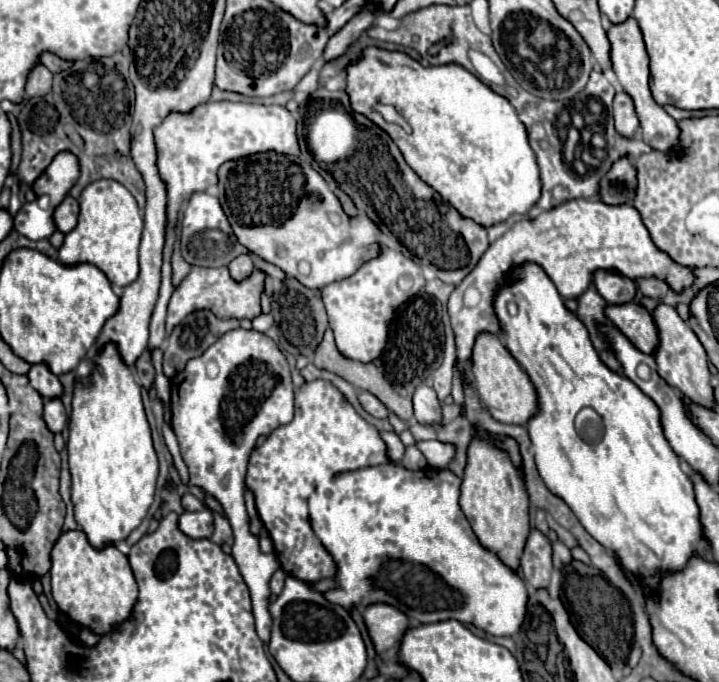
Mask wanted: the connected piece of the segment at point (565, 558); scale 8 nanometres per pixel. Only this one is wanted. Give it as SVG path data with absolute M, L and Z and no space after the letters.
M560 540L552 542L552 560L554 560L554 568L562 570L562 566L566 566L566 562L570 562L570 548L566 548Z

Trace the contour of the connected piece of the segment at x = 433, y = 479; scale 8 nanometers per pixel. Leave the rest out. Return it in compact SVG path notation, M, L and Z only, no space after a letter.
M382 464L338 474L322 494L312 498L310 504L312 528L338 566L338 588L323 595L344 608L386 602L410 614L412 622L428 624L454 618L462 624L474 624L494 636L516 634L526 616L526 584L518 572L514 574L510 566L478 542L458 506L460 484L462 480L448 470L424 468L412 472L400 464Z

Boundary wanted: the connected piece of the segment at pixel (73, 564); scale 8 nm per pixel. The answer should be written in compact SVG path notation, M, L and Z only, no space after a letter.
M82 530L64 532L52 550L52 598L74 622L90 628L94 634L104 636L114 632L122 622L132 616L136 604L134 574L128 564L128 558L116 548L106 546L106 550L94 550L86 542Z

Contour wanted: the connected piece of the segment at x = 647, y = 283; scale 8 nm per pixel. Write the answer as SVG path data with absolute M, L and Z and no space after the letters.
M644 278L644 280L638 280L636 282L636 286L638 286L638 290L644 294L644 296L648 296L648 298L664 298L666 296L666 292L668 292L668 286L664 284L664 282L660 282L660 280L656 280L656 278Z

